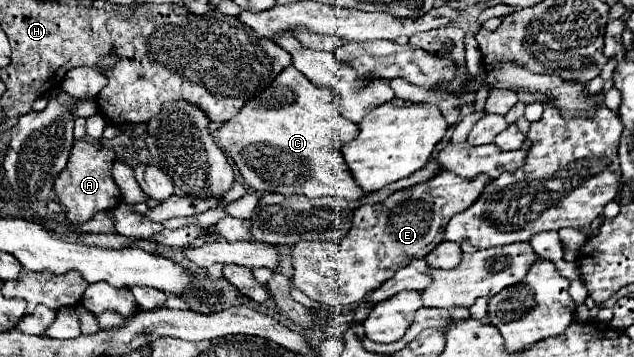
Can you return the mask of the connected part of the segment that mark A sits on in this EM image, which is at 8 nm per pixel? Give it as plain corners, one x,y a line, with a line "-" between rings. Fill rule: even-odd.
86,139
74,141
68,165
54,181
54,191
56,191
58,201
66,209
68,225
86,223
88,219
94,217
94,213
118,207
122,203
122,193
120,193
114,177
112,177
112,163
114,163
114,151
112,149
96,147

